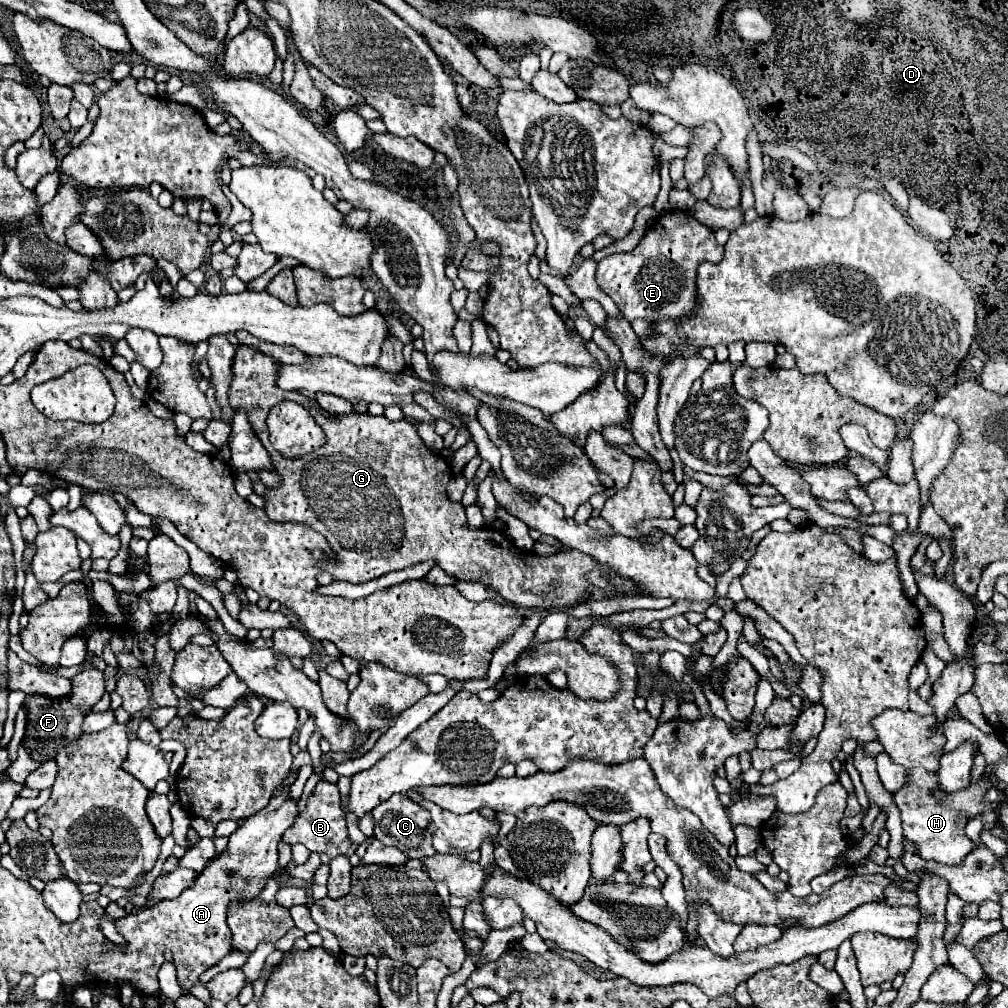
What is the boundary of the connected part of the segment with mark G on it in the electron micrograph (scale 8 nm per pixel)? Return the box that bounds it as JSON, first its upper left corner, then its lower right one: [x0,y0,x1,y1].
[230,347,598,609]

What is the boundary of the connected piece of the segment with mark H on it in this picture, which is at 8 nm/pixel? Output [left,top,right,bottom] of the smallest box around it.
[894,767,998,865]

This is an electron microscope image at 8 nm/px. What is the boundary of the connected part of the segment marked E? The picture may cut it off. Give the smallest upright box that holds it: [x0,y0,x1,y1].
[596,211,722,321]

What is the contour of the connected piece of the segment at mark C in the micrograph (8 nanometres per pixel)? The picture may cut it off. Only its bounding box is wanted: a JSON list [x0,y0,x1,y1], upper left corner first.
[372,793,436,859]

